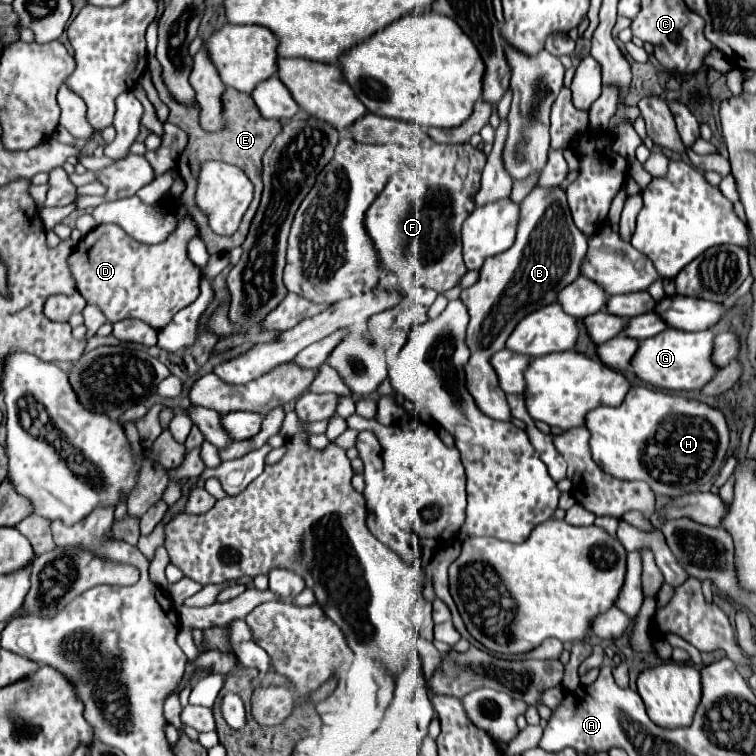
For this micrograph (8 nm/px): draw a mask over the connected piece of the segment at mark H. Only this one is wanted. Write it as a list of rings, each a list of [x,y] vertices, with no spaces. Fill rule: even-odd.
[[[646,386],[630,388],[624,402],[616,408],[598,406],[588,412],[584,418],[584,426],[590,432],[590,452],[592,460],[606,472],[616,476],[618,480],[642,480],[660,494],[660,496],[684,496],[690,492],[698,492],[714,480],[718,470],[724,464],[724,456],[728,450],[728,426],[724,414],[698,402],[682,396],[672,396],[660,390],[650,390]]]

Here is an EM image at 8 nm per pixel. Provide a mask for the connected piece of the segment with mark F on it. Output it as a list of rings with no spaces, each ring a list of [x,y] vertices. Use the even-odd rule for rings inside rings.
[[[364,114],[360,122],[354,122],[348,128],[348,134],[360,142],[360,144],[376,144],[376,142],[398,142],[414,152],[416,166],[404,166],[398,174],[388,178],[386,188],[382,194],[372,202],[372,206],[366,212],[366,230],[378,250],[380,264],[384,270],[396,272],[400,280],[418,280],[420,286],[432,288],[436,292],[446,292],[454,286],[458,286],[460,278],[468,272],[462,260],[462,246],[460,246],[460,234],[458,228],[466,220],[466,216],[474,210],[474,194],[480,188],[480,174],[486,164],[486,154],[480,148],[474,148],[470,142],[464,142],[460,146],[450,144],[438,144],[428,138],[428,134],[416,126],[414,122],[400,122],[400,120],[388,120],[384,116]]]

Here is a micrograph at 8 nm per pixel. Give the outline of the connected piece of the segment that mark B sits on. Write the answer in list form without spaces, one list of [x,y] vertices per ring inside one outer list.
[[[534,186],[534,190],[522,200],[514,246],[488,258],[480,270],[480,280],[474,286],[462,290],[460,300],[470,312],[466,342],[472,352],[464,368],[466,382],[478,408],[486,416],[504,422],[512,420],[506,396],[500,390],[496,372],[488,362],[490,356],[504,348],[506,338],[526,314],[546,306],[548,302],[556,302],[558,292],[580,276],[580,262],[586,250],[588,238],[572,222],[564,188]]]

